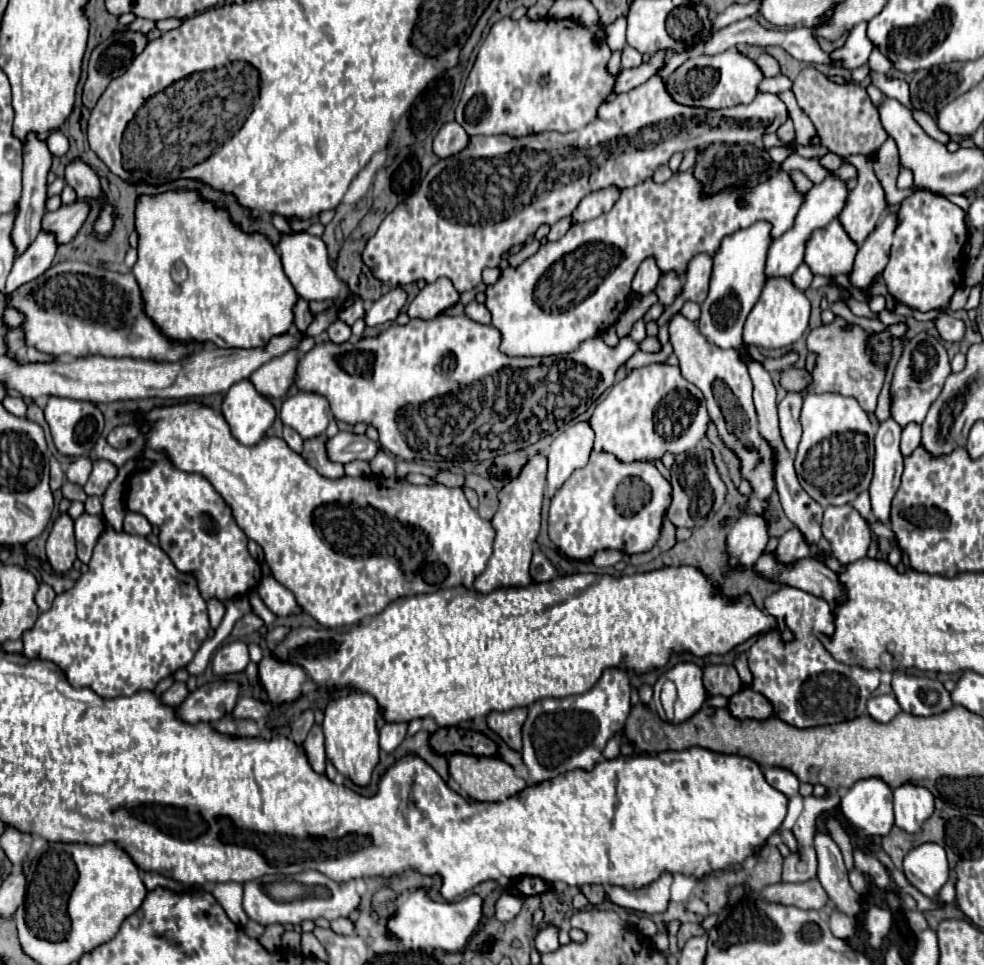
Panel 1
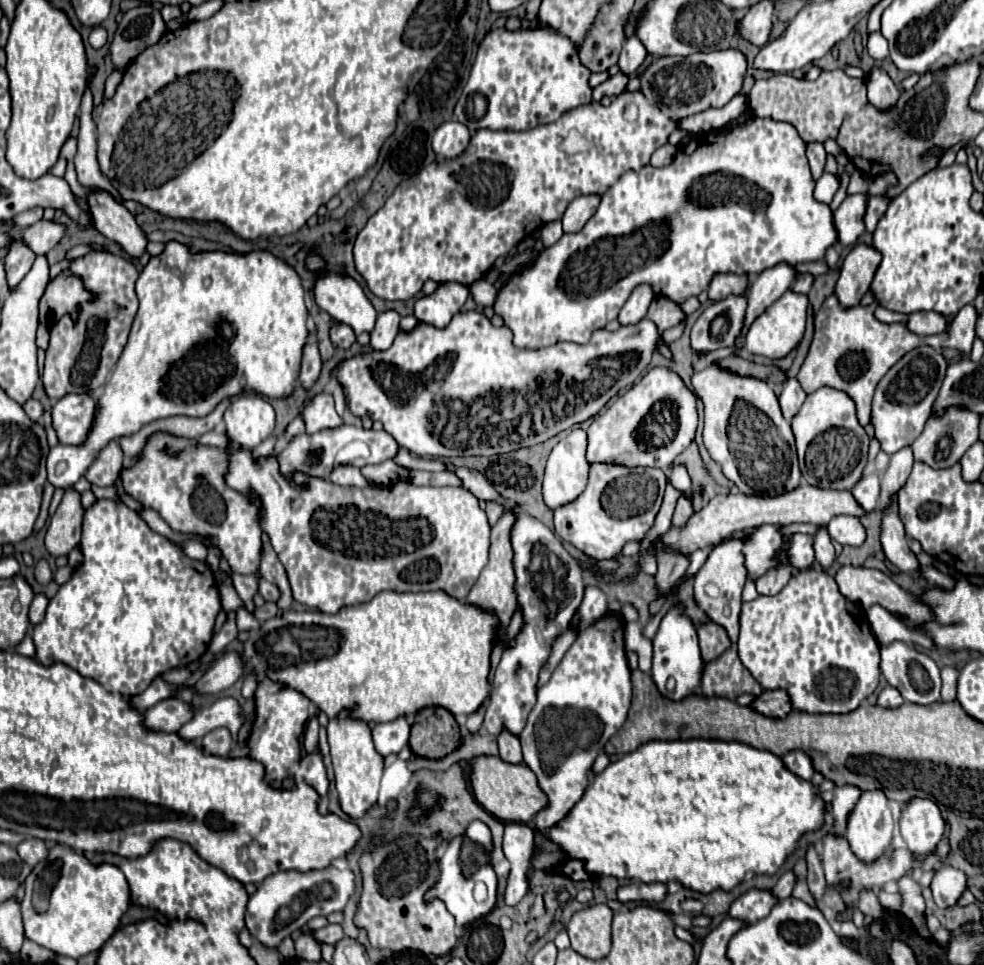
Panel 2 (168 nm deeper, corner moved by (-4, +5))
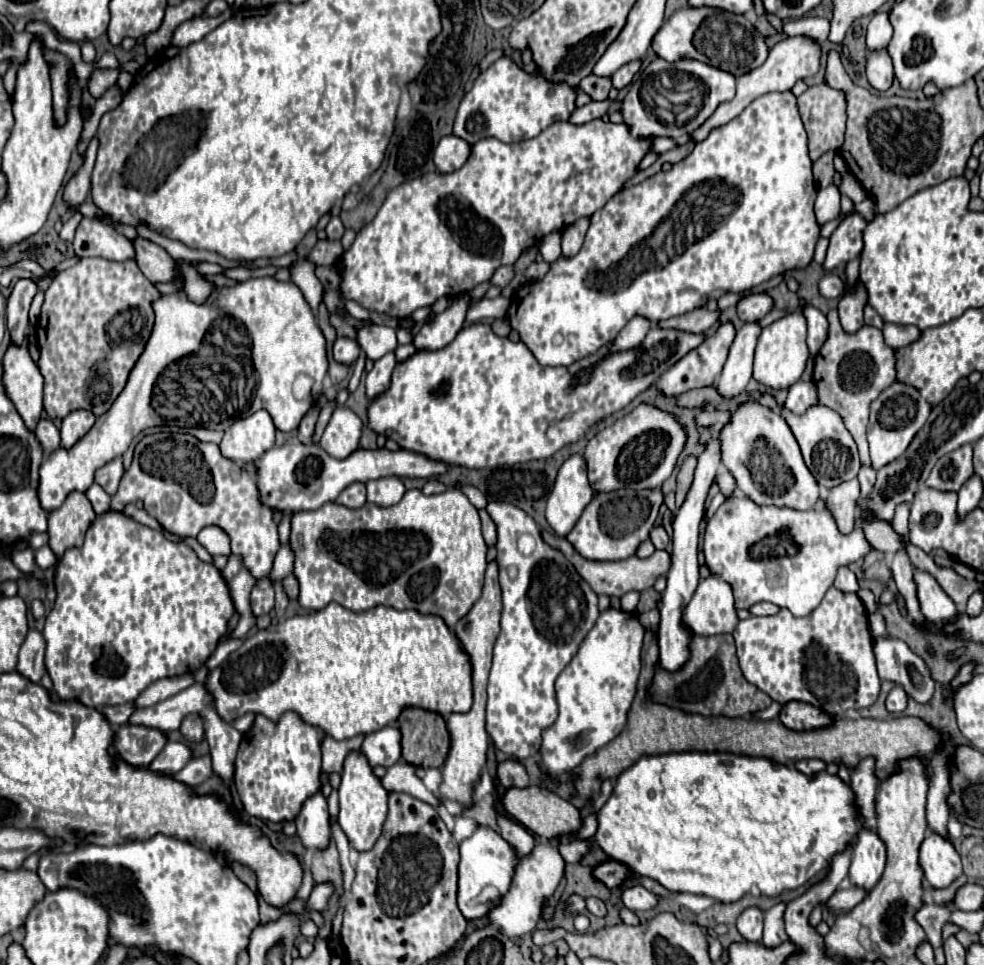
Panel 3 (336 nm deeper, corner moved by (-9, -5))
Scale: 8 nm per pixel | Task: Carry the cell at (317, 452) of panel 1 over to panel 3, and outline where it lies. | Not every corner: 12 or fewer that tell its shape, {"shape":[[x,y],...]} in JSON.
{"shape":[[349,484],[337,504],[347,508],[361,508],[367,502],[365,484]]}

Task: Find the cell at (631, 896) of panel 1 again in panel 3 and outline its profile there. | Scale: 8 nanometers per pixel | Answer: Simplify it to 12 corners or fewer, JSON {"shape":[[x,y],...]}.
{"shape":[[641,886],[623,892],[625,908],[633,912],[657,906],[657,896]]}

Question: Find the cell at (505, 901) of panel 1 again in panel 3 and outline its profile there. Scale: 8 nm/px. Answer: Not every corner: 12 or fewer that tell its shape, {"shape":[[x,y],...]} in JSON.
{"shape":[[499,816],[501,836],[517,858],[533,850],[535,838],[521,824]]}

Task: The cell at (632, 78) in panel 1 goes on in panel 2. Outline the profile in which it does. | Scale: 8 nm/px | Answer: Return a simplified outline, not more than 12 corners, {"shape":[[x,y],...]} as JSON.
{"shape":[[616,74],[592,90],[592,100],[616,98],[628,84],[626,74]]}

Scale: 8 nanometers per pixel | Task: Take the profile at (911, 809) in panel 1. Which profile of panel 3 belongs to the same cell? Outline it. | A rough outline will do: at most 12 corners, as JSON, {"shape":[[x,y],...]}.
{"shape":[[931,830],[919,866],[933,888],[961,874],[953,844]]}

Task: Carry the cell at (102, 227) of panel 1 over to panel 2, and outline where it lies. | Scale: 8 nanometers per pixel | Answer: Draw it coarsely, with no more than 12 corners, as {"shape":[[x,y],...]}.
{"shape":[[108,192],[90,194],[94,228],[132,258],[146,254],[148,236]]}

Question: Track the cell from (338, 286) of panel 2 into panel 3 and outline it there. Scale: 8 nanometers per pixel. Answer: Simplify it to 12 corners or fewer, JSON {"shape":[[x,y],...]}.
{"shape":[[357,328],[357,344],[371,360],[397,348],[395,330]]}

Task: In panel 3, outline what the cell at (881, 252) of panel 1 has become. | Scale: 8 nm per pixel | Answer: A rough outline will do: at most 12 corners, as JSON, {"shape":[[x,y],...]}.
{"shape":[[855,282],[839,300],[841,326],[855,332],[863,326],[867,288]]}

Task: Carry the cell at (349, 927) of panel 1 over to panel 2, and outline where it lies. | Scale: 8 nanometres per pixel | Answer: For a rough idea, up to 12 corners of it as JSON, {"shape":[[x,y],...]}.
{"shape":[[328,924],[320,930],[304,926],[318,944],[332,944],[344,938],[340,924]]}

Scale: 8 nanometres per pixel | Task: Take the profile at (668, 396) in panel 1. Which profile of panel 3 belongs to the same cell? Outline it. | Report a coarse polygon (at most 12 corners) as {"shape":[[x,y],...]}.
{"shape":[[639,404],[585,448],[595,492],[661,486],[687,430]]}

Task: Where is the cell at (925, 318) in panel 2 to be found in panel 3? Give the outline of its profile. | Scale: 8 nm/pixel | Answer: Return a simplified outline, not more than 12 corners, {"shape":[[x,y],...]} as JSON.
{"shape":[[885,324],[883,336],[891,348],[919,340],[919,328]]}

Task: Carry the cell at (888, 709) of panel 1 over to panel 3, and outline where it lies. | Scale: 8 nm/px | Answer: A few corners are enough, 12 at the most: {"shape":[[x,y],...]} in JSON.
{"shape":[[901,686],[889,692],[885,706],[893,714],[907,708],[907,694]]}

